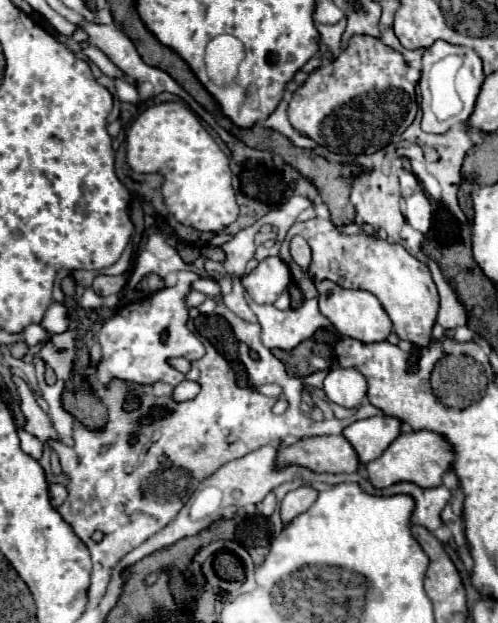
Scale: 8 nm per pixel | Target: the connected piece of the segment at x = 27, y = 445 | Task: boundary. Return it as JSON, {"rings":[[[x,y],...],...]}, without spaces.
{"rings":[[[19,430],[19,438],[21,438],[21,450],[23,450],[25,454],[29,454],[31,458],[39,460],[41,454],[43,454],[43,444],[41,444],[33,434],[29,434],[29,432],[25,432],[25,430]]]}

